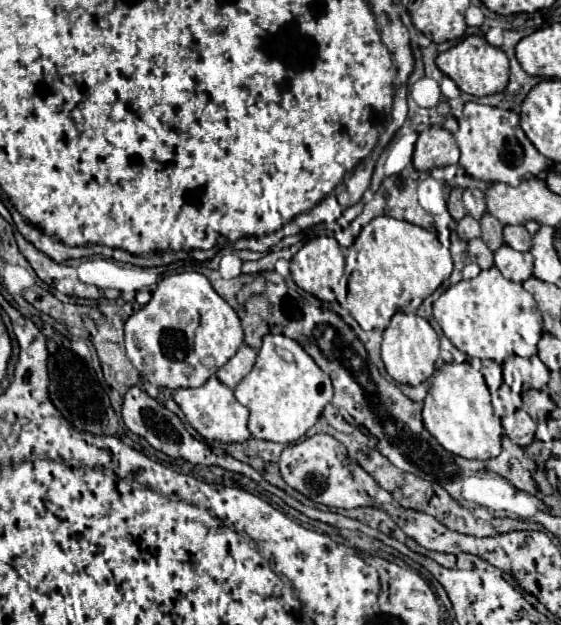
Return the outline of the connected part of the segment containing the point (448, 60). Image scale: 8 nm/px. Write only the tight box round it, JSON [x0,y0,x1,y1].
[436,36,508,98]

